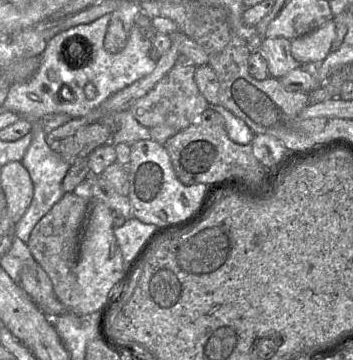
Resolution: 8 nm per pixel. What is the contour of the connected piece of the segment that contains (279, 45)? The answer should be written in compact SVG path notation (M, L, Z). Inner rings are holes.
M265 37L259 51L265 56L270 77L279 79L289 71L301 67L291 54L291 40L284 37Z

